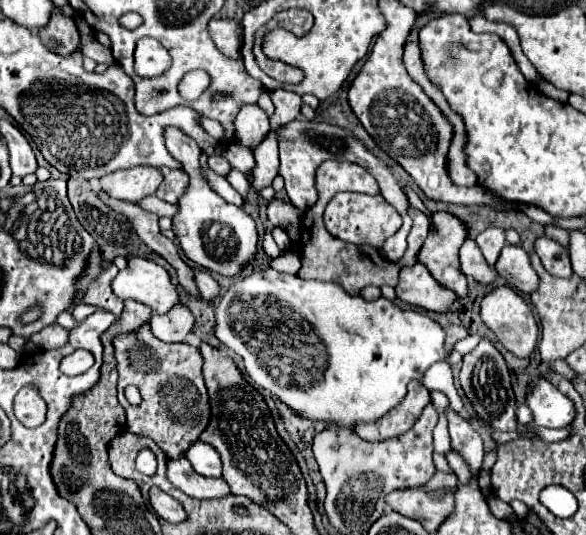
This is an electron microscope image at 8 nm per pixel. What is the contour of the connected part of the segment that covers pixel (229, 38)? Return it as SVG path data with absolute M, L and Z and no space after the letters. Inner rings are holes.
M211 20L209 22L209 34L211 34L215 46L219 48L219 52L223 52L227 58L241 60L239 42L235 36L237 24L239 24L239 20Z

